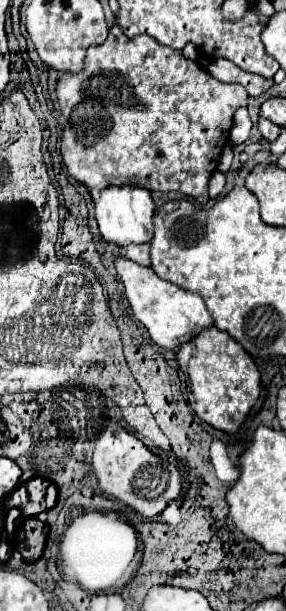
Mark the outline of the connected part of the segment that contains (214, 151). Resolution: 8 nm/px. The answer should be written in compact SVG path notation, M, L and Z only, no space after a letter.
M115 22L113 28L109 30L109 36L107 36L105 44L87 50L85 68L79 74L61 74L61 78L57 80L57 100L59 100L61 114L65 118L63 120L63 138L61 138L61 156L63 156L63 162L65 162L67 170L69 170L69 174L77 182L85 184L91 190L103 190L103 188L107 188L111 184L135 184L135 186L143 186L147 190L161 190L161 192L177 190L177 192L183 192L185 196L195 198L199 204L205 204L209 200L207 182L209 182L211 174L217 170L219 156L223 152L223 146L227 144L229 130L233 126L233 114L235 114L235 110L239 106L247 106L249 94L239 84L219 82L209 72L205 72L203 68L199 68L195 60L185 58L181 54L181 50L171 50L169 46L163 46L163 44L159 44L153 38L147 38L147 36L127 38L123 34L121 26Z

